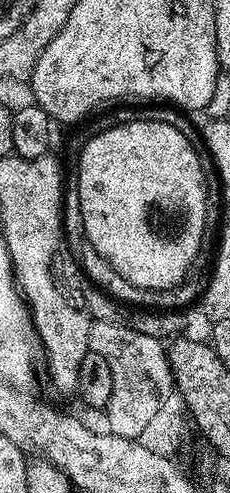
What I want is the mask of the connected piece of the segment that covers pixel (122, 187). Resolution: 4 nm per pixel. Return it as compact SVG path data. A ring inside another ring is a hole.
M141 118L141 120L128 120L117 122L111 128L102 130L97 136L91 138L79 149L80 161L76 164L76 196L80 199L80 224L84 227L84 236L87 247L98 250L126 282L134 282L134 286L142 286L146 290L166 290L176 288L184 280L184 275L188 272L188 267L196 260L196 255L200 252L200 243L204 240L204 227L208 224L208 203L210 197L204 179L202 178L202 166L198 162L198 154L194 146L182 134L182 130L174 130L174 126L166 126L166 122L158 122Z

